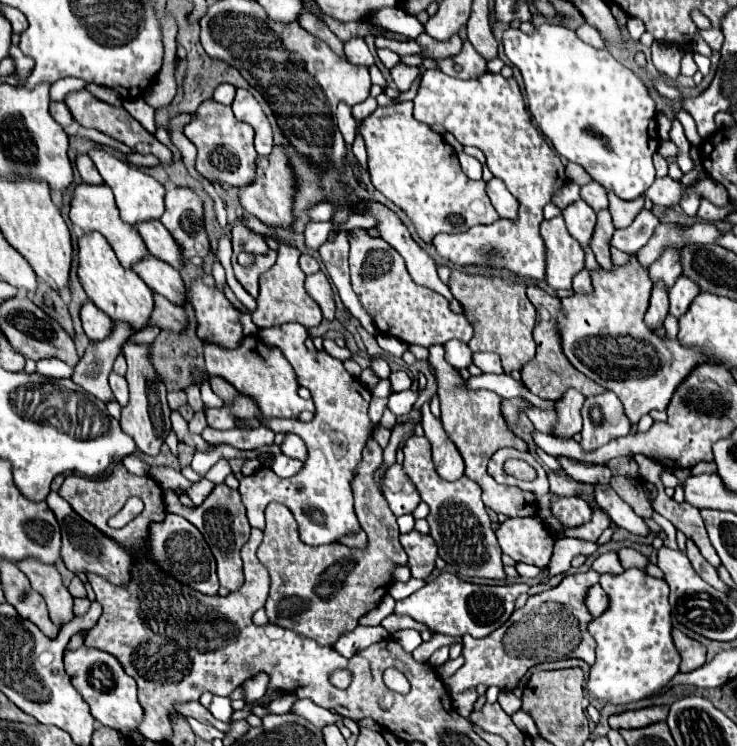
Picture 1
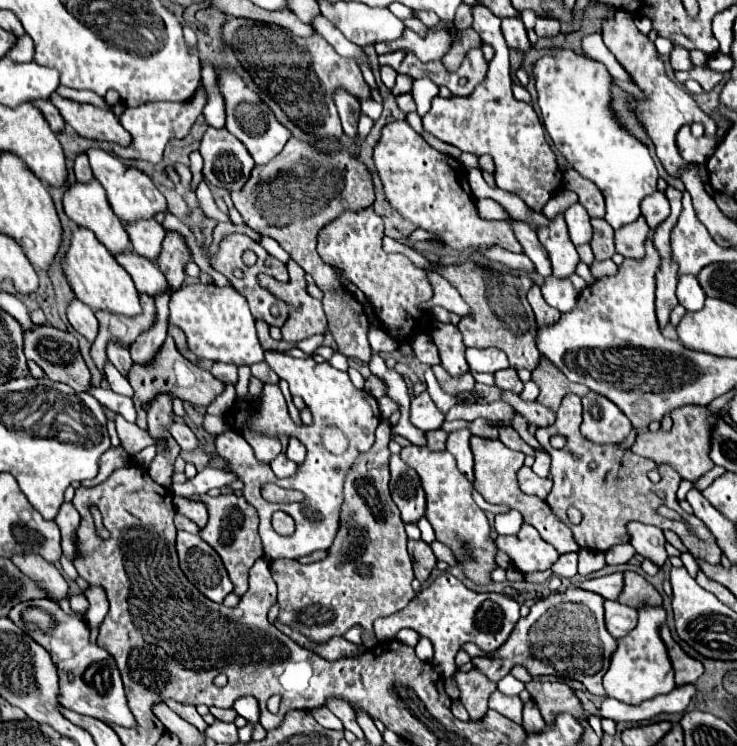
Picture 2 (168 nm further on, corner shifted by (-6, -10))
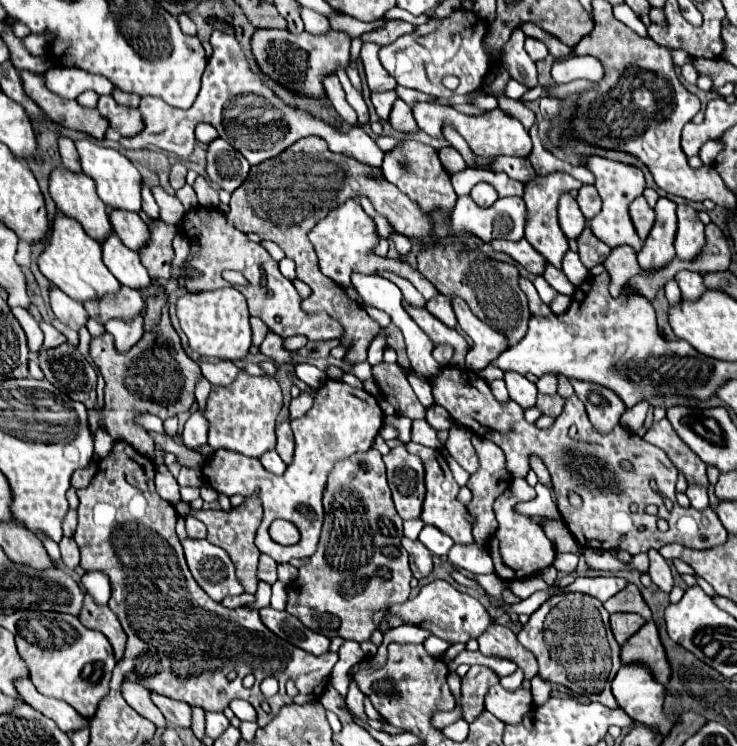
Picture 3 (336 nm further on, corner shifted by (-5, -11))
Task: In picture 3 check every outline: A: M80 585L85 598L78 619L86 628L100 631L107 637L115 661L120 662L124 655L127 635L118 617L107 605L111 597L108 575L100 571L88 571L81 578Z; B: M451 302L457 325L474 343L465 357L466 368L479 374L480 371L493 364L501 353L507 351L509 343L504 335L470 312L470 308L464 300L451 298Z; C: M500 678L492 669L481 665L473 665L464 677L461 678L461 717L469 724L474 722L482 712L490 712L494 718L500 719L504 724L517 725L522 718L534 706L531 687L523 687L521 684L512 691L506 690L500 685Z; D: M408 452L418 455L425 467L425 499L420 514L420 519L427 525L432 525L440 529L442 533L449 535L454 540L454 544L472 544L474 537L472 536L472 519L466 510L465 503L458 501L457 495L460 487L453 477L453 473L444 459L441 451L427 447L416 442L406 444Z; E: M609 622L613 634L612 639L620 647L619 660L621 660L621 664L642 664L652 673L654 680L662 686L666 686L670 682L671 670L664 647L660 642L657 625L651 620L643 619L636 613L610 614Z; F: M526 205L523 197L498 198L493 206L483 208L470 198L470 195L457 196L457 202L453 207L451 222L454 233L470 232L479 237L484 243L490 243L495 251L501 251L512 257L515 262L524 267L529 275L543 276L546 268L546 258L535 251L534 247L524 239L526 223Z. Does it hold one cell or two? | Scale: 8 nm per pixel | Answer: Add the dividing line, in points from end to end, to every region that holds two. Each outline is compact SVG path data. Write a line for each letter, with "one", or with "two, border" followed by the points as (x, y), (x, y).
A: two, border (84, 592), (86, 591), (98, 604), (106, 604)
B: one
C: two, border (498, 683), (484, 695), (485, 711)
D: one
E: two, border (647, 620), (634, 633), (620, 647)
F: two, border (523, 238), (516, 240), (496, 238), (491, 243)

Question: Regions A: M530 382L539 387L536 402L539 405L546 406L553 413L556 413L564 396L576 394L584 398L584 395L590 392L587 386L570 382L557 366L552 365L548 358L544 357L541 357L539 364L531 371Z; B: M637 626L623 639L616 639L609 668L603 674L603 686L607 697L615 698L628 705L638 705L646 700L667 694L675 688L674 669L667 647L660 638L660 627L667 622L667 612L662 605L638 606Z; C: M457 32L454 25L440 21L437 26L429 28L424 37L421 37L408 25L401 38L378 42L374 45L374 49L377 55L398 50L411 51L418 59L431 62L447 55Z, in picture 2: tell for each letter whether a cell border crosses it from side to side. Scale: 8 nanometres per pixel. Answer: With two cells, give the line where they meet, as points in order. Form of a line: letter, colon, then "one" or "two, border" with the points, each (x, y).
A: one
B: one
C: one

